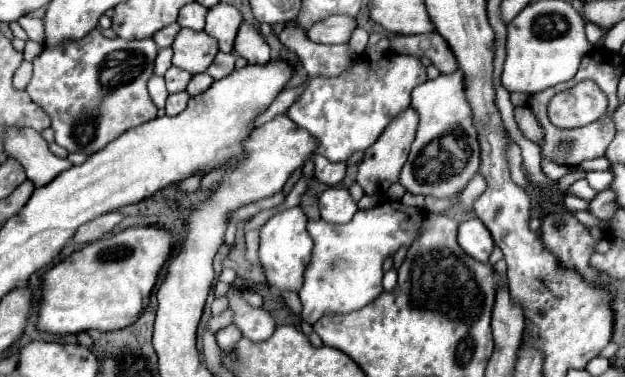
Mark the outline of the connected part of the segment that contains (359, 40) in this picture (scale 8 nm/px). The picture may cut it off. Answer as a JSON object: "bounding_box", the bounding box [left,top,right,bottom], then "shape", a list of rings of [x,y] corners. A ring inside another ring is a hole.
{"bounding_box":[348,27,369,54],"shape":[[[357,27],[348,42],[354,52],[361,54],[365,51],[368,44],[369,34],[362,28]]]}

